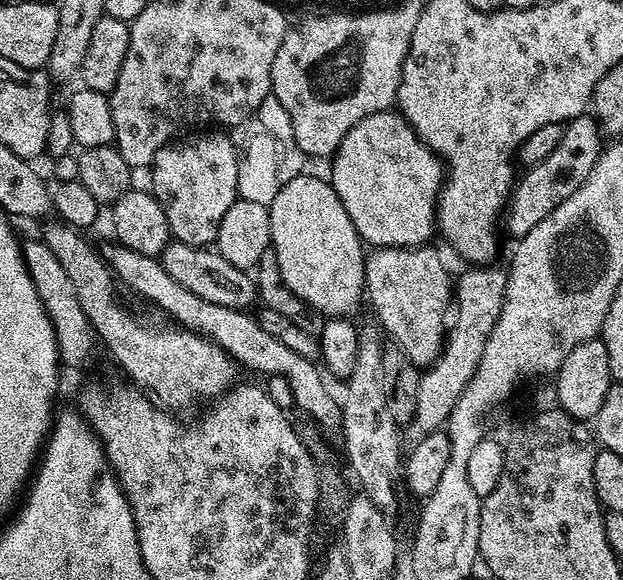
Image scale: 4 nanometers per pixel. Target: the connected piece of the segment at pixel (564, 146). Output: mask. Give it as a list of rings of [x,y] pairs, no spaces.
[[[585,113],[568,120],[564,124],[562,141],[558,141],[554,153],[550,153],[550,157],[536,167],[525,170],[513,186],[512,198],[508,200],[506,208],[509,233],[513,237],[530,233],[530,229],[534,229],[542,217],[550,217],[550,213],[554,213],[554,209],[558,209],[566,197],[578,193],[578,189],[586,185],[594,165],[598,165],[598,157],[604,152],[605,146],[606,139],[595,114]]]

